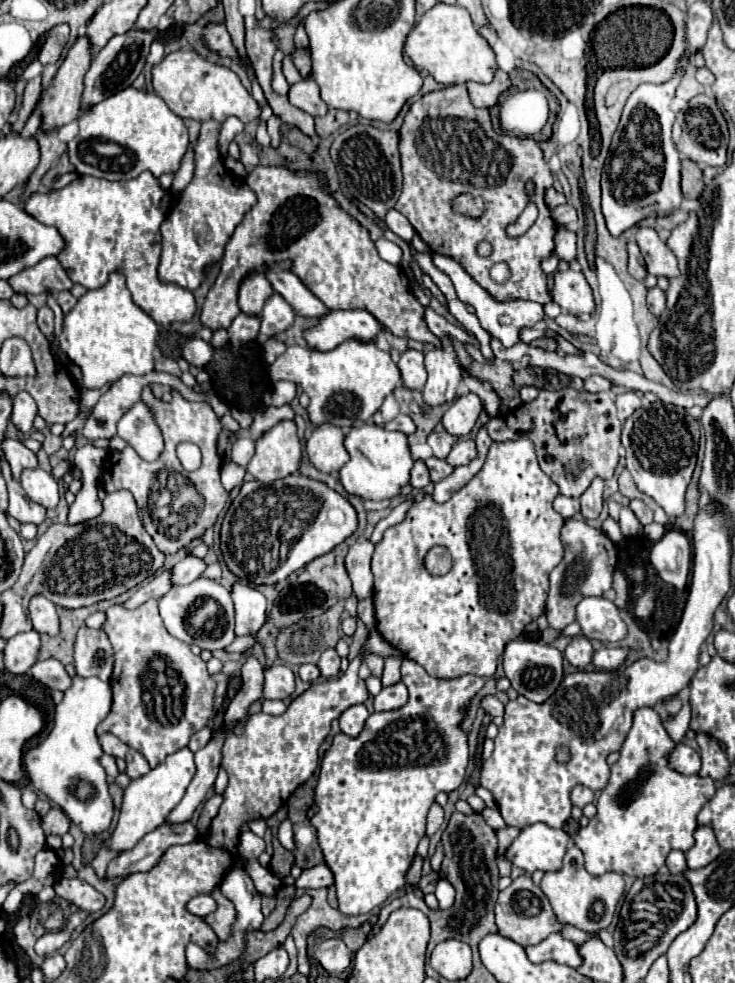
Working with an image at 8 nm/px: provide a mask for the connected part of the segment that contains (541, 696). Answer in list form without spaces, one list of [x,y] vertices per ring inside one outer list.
[[[512,640],[504,646],[502,668],[504,668],[504,674],[510,680],[512,688],[518,690],[518,694],[526,696],[528,700],[542,702],[542,700],[546,700],[546,696],[554,694],[554,690],[558,688],[558,684],[562,680],[562,660],[564,660],[562,652],[550,644],[542,646],[532,640]]]

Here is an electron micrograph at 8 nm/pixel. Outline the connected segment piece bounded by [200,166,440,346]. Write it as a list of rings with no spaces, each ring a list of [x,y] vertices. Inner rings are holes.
[[[258,166],[246,176],[246,184],[256,192],[258,200],[236,226],[234,236],[226,246],[220,274],[208,290],[200,312],[202,326],[212,332],[230,328],[232,320],[241,312],[236,302],[242,278],[252,270],[264,272],[264,266],[270,262],[288,258],[292,262],[292,272],[324,302],[328,310],[362,308],[394,336],[430,342],[434,346],[440,344],[440,340],[430,334],[424,322],[424,306],[414,298],[410,280],[404,272],[378,256],[368,232],[338,208],[332,196],[320,190],[314,176],[300,172],[292,174],[278,166]]]

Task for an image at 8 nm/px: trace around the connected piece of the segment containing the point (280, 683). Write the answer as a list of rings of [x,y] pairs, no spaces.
[[[272,664],[264,670],[264,698],[282,700],[294,692],[294,674],[282,664]]]

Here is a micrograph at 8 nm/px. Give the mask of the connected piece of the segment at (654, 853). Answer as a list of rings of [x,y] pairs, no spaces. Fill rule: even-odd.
[[[638,708],[634,712],[632,728],[620,748],[620,760],[612,766],[610,782],[596,802],[598,814],[574,836],[576,846],[584,852],[590,874],[618,872],[634,878],[652,876],[664,866],[672,850],[686,852],[694,846],[696,816],[702,804],[714,796],[716,786],[712,778],[684,776],[668,768],[666,754],[674,746],[660,716],[652,708]]]

